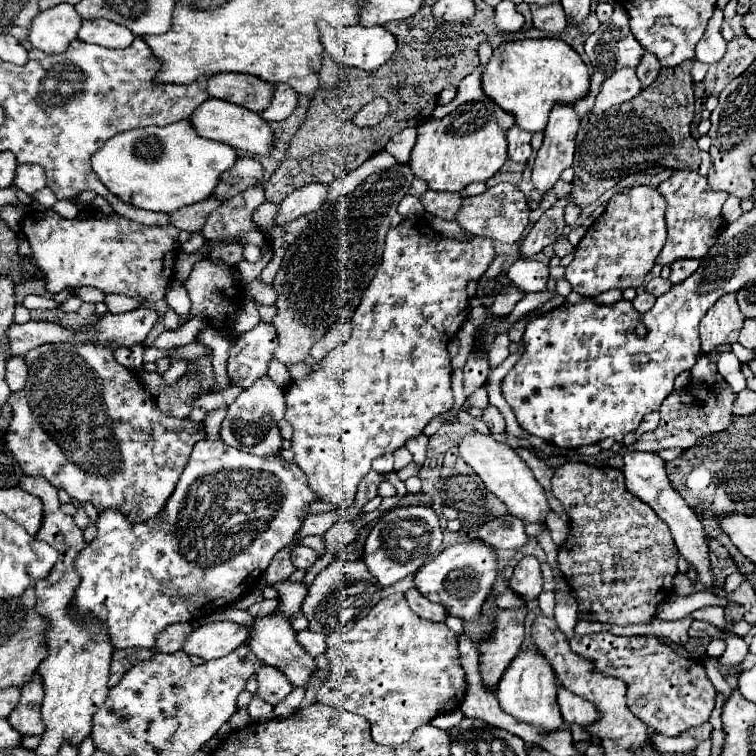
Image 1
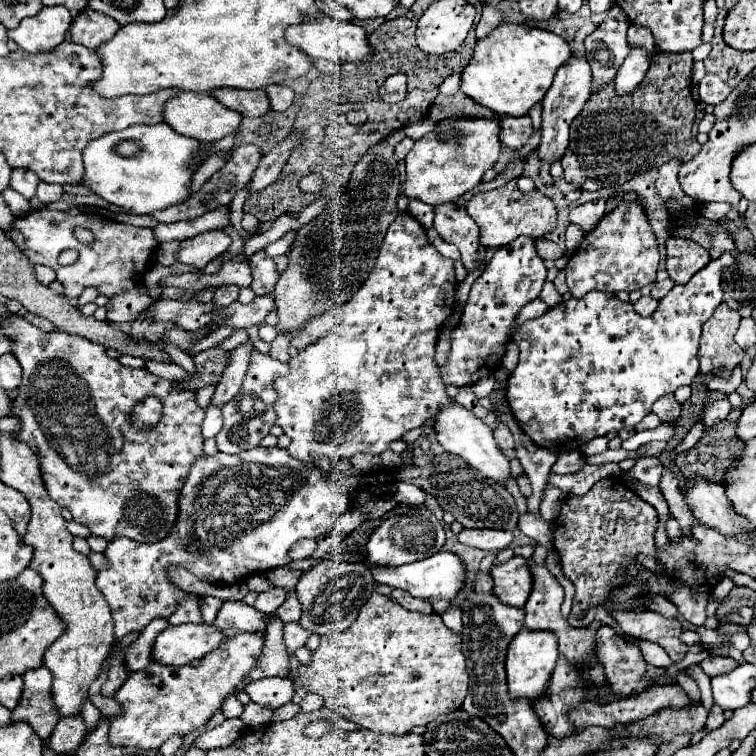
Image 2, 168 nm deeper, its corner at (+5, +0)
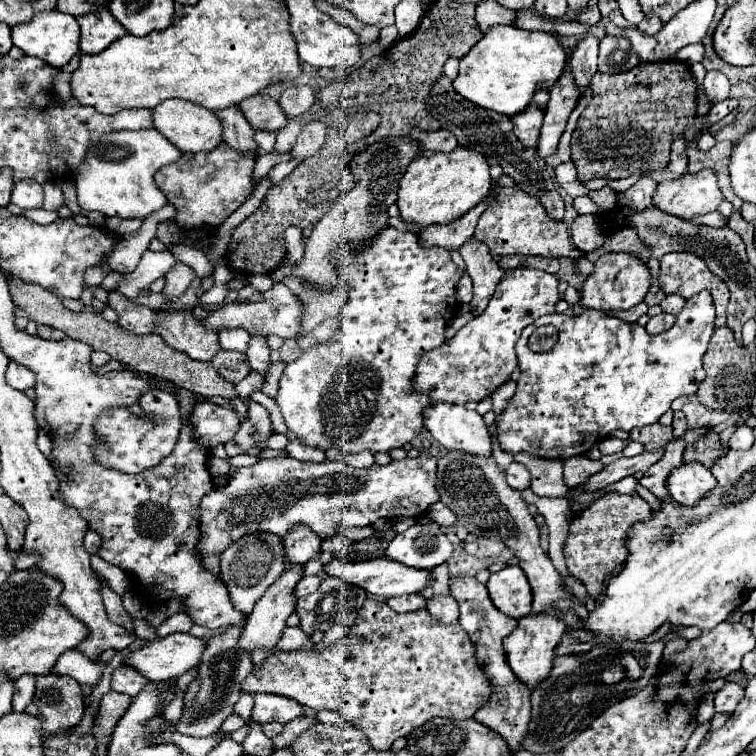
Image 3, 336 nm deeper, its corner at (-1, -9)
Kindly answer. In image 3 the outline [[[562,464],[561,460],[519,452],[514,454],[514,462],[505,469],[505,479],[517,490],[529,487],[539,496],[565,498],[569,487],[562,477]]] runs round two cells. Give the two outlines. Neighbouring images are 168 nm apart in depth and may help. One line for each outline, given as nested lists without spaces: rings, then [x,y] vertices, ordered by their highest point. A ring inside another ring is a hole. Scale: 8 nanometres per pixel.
[[[526,452],[514,454],[514,461],[526,466],[531,475],[529,488],[539,496],[549,498],[565,498],[569,487],[562,477],[563,463],[561,460],[536,457]]]
[[[514,461],[505,469],[505,479],[512,488],[522,490],[530,486],[531,475],[526,466]]]

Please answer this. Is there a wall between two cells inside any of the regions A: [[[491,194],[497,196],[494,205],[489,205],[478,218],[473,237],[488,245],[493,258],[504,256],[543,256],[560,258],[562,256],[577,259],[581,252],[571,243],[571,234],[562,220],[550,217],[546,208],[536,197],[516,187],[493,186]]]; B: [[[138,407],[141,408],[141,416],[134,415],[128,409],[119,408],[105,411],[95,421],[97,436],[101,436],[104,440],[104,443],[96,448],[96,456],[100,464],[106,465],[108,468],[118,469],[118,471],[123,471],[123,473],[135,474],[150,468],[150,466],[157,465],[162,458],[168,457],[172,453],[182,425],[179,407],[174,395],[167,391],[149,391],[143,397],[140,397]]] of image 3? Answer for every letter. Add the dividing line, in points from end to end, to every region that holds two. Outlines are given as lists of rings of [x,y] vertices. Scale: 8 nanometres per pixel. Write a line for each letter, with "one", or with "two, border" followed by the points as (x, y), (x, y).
A: one
B: one

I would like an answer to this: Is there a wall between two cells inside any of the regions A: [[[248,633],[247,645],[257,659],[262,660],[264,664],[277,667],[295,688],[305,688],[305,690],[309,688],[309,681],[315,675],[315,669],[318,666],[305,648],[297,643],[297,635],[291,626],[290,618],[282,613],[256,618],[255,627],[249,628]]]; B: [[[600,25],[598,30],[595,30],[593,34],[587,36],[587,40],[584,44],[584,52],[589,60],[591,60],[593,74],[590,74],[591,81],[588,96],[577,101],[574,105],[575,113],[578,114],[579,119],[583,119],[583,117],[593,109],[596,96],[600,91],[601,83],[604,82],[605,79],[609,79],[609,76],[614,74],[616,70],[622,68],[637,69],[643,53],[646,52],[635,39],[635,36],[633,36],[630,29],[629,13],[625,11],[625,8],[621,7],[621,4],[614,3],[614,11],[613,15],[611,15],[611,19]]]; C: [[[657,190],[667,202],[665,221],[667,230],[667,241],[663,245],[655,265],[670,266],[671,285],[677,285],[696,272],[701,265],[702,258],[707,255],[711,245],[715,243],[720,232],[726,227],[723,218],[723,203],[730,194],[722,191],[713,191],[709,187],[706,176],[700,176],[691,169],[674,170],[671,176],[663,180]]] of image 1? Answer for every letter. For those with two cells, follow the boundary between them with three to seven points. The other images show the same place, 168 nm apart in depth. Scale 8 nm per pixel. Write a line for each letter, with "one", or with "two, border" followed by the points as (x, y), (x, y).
A: one
B: one
C: two, border (699, 261), (695, 258), (683, 257), (676, 259), (669, 265)

